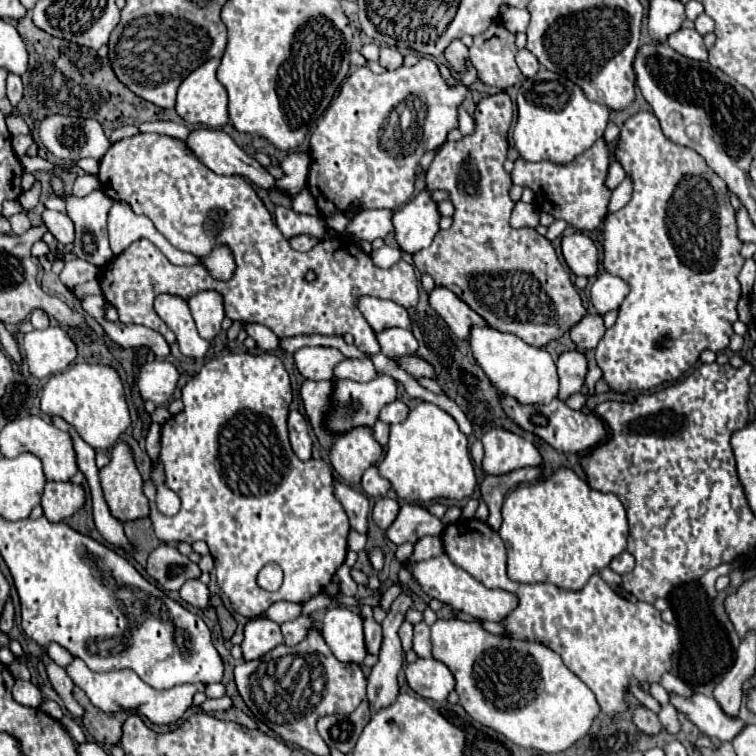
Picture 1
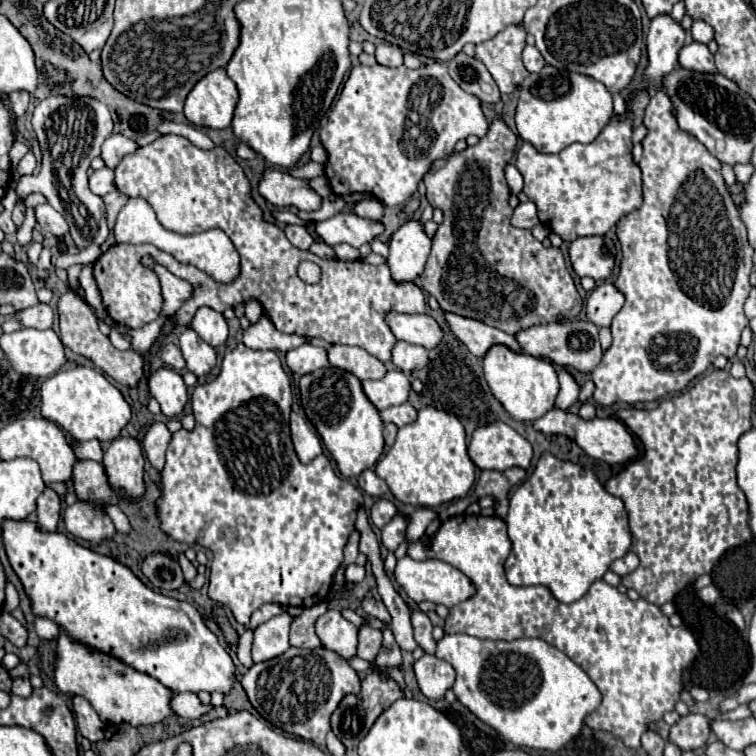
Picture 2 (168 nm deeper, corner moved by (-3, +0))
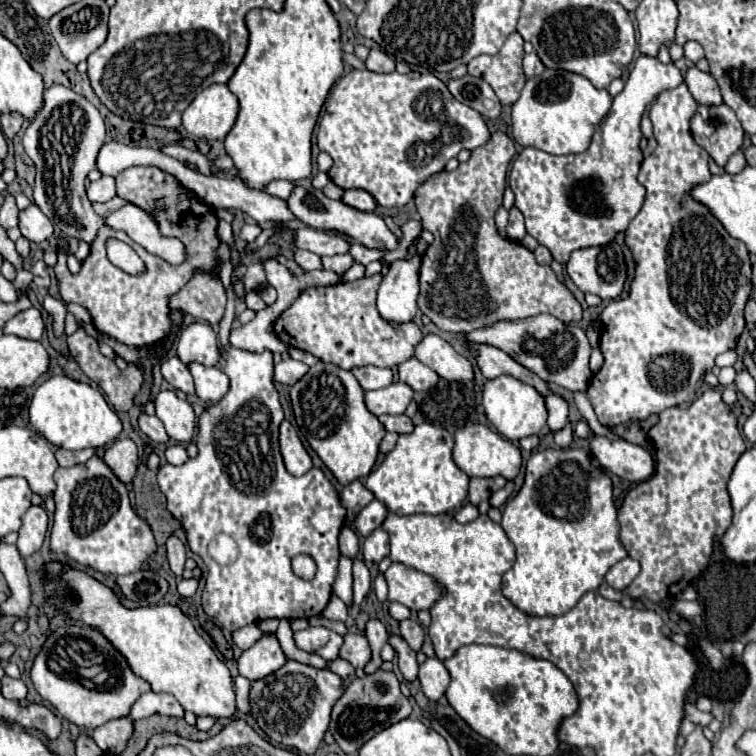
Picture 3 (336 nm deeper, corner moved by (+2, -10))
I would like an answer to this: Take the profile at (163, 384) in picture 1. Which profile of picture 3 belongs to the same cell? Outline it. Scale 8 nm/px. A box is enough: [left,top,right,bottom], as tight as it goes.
[155,390,197,444]

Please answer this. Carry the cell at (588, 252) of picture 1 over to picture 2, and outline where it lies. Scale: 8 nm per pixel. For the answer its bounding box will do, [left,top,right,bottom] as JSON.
[570,236,614,282]

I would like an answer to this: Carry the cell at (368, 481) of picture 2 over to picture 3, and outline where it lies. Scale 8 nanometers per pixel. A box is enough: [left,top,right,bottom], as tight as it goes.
[339,480,373,514]

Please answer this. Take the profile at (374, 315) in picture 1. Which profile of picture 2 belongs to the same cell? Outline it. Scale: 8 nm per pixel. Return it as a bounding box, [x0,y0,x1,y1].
[386,310,440,350]

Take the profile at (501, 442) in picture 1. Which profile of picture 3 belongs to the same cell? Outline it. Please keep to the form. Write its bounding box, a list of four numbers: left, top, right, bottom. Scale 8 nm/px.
[453,424,521,478]

